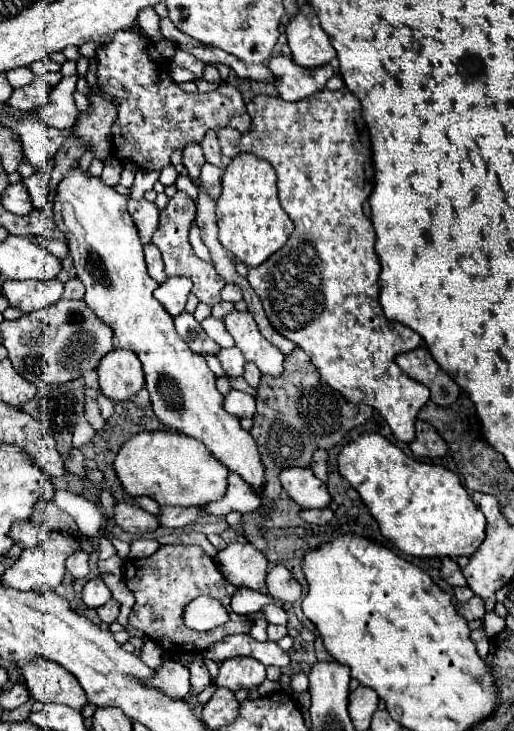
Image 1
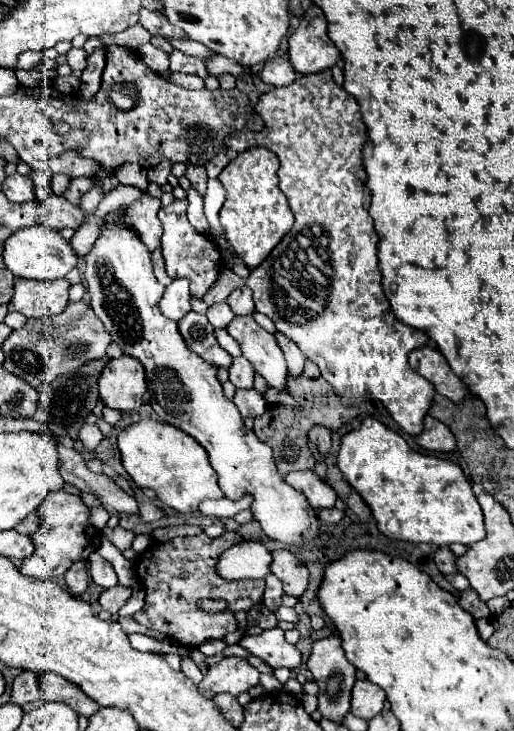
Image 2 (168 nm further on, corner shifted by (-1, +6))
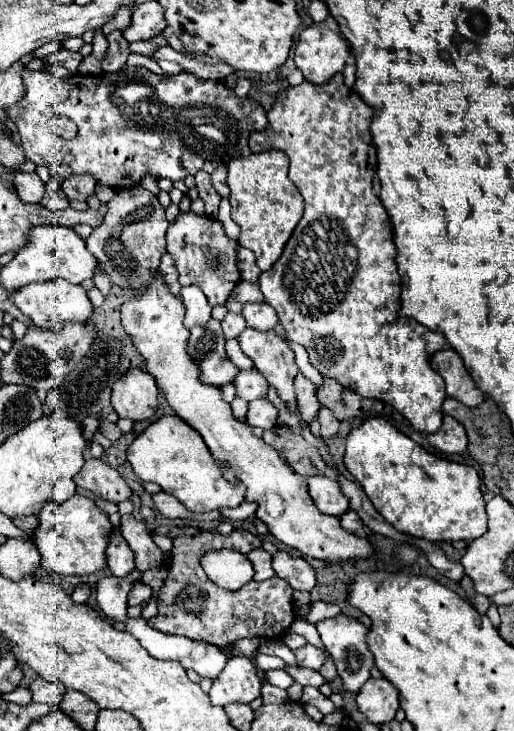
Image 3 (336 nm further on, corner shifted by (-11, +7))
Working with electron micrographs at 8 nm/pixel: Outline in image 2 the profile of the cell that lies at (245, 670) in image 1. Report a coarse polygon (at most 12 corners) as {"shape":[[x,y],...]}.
{"shape":[[241,657],[211,665],[199,691],[239,695],[259,683],[259,671]]}

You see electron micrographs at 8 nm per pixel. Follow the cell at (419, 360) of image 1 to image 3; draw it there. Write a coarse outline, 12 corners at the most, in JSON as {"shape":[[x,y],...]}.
{"shape":[[453,348],[435,352],[431,366],[445,380],[447,396],[479,406],[475,386]]}

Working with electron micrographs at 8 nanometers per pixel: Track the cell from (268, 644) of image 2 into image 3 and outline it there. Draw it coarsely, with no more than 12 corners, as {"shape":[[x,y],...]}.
{"shape":[[305,644],[295,650],[299,666],[319,670],[327,652]]}

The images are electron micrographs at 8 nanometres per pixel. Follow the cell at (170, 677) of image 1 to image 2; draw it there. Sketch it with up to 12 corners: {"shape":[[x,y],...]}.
{"shape":[[187,657],[181,661],[181,671],[195,685],[201,683],[199,667]]}

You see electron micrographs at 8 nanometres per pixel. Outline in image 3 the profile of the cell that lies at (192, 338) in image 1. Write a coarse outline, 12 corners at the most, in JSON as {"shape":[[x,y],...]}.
{"shape":[[217,320],[191,328],[187,352],[203,384],[231,384],[239,368],[225,354]]}

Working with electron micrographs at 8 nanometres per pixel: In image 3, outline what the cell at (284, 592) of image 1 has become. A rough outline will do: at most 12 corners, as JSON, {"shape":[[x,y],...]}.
{"shape":[[289,552],[273,556],[273,570],[295,590],[313,590],[315,570]]}

